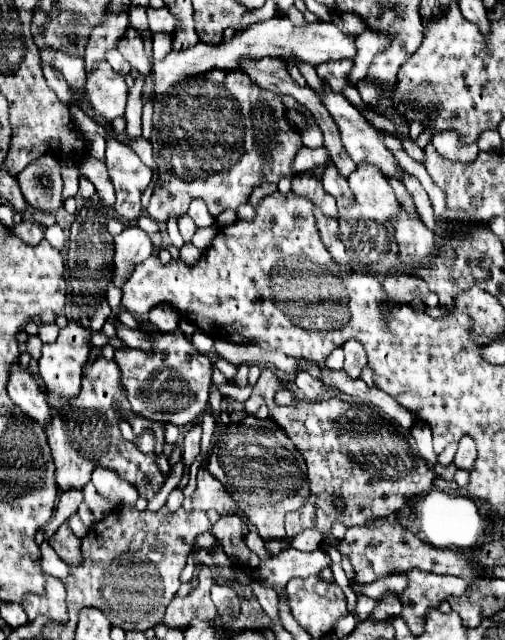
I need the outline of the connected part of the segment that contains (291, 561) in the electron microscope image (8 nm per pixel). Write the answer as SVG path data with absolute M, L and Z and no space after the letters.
M286 549L286 551L280 551L278 555L272 555L268 561L262 561L256 573L262 577L262 583L266 587L286 587L290 579L318 575L322 569L330 565L332 565L332 559L322 549L310 551L310 553Z

